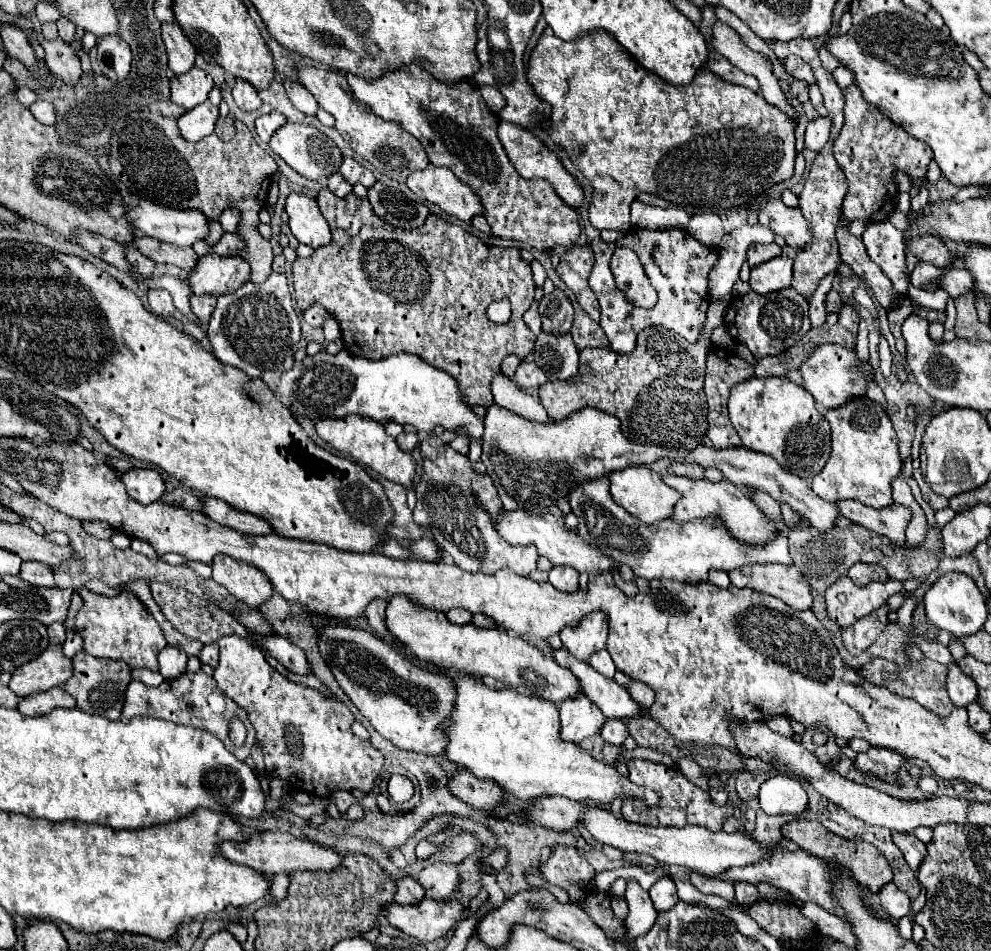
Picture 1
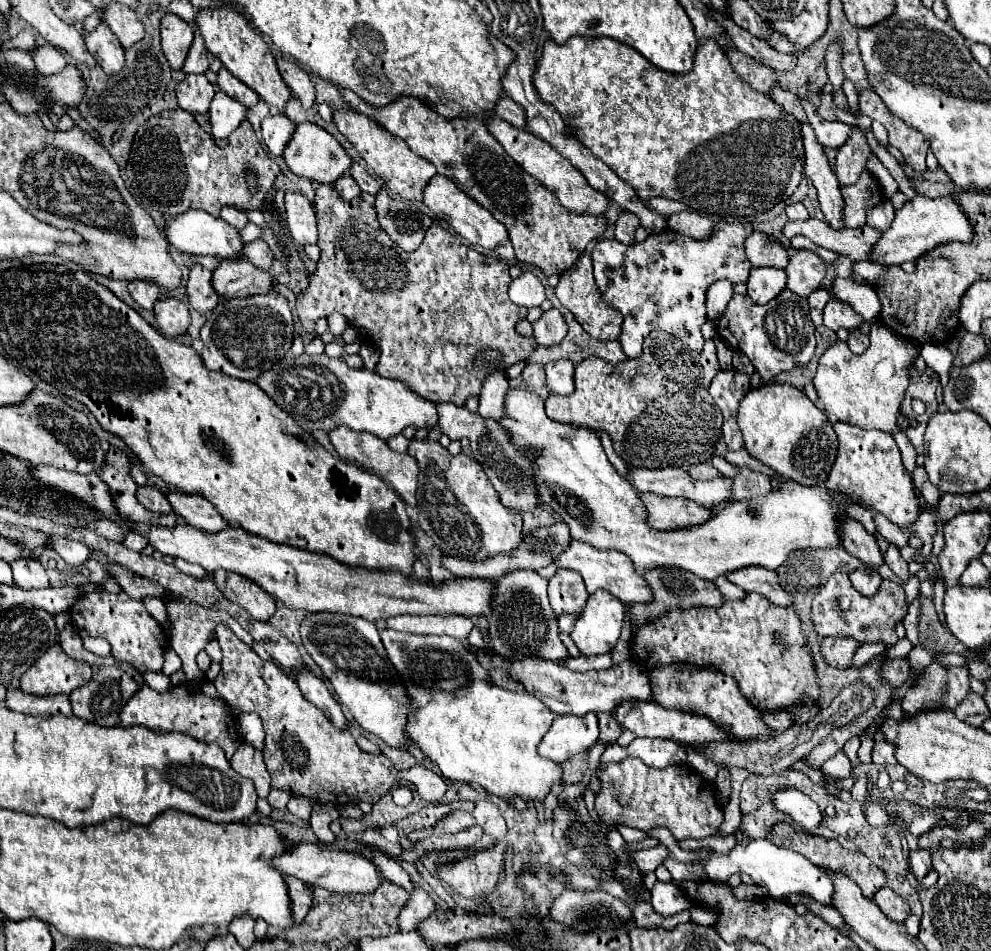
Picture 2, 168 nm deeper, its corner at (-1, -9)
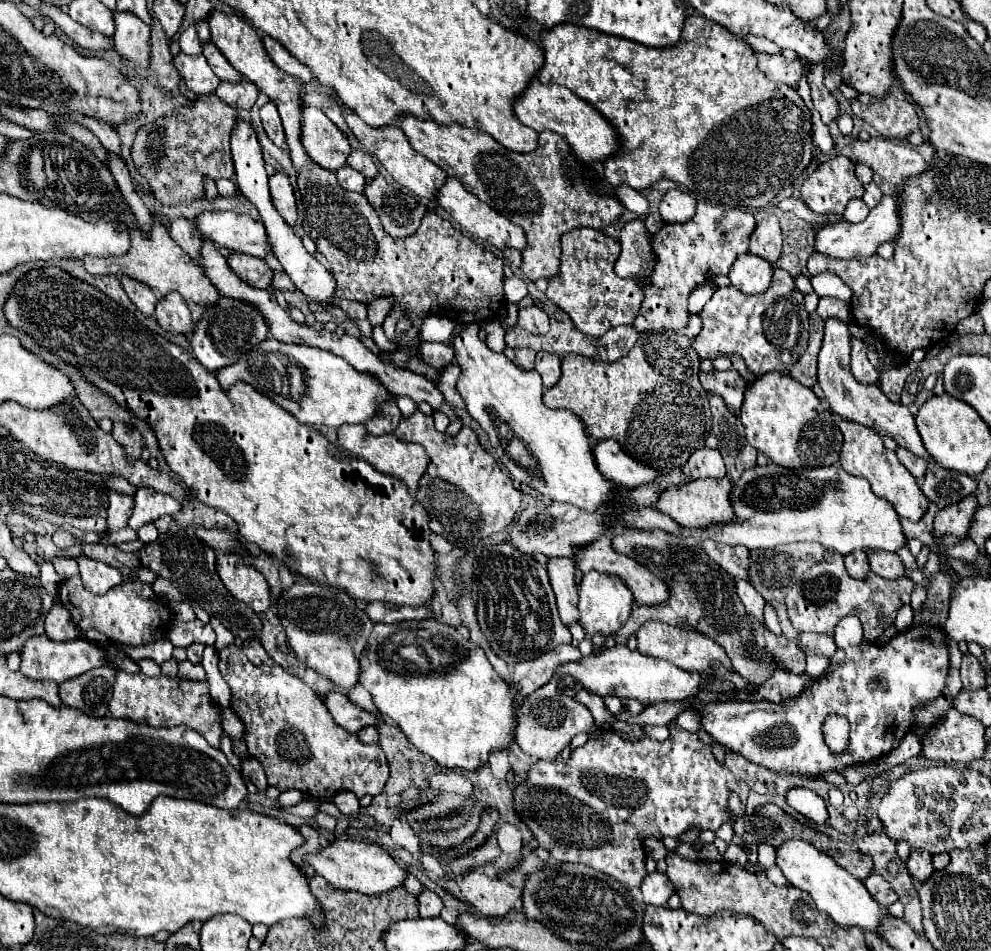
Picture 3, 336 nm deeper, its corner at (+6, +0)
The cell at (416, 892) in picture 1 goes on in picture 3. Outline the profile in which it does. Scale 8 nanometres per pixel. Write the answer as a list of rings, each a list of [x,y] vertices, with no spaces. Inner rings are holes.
[[[424,889],[418,897],[418,911],[420,911],[420,917],[438,917],[440,911],[442,911],[442,901],[436,893]]]

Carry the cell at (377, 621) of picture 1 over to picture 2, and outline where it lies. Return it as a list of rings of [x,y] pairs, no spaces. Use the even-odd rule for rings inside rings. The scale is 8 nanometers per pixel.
[[[381,630],[381,640],[385,644],[385,650],[387,650],[387,656],[393,664],[393,668],[399,672],[403,684],[405,684],[405,692],[409,696],[409,702],[411,702],[411,716],[407,716],[407,724],[405,724],[405,730],[407,734],[411,736],[411,740],[421,748],[421,752],[437,764],[437,768],[441,770],[443,778],[447,780],[455,780],[455,782],[465,782],[465,784],[471,784],[471,786],[481,786],[485,788],[487,792],[499,796],[499,798],[505,798],[505,800],[511,800],[513,796],[521,796],[523,800],[527,802],[535,802],[535,800],[545,800],[545,796],[551,792],[553,784],[555,782],[561,782],[561,766],[539,756],[537,754],[537,744],[541,742],[541,738],[547,734],[547,728],[551,726],[553,722],[553,714],[551,710],[537,698],[537,696],[531,696],[529,692],[511,692],[511,690],[503,690],[501,686],[493,684],[491,678],[489,678],[489,672],[481,666],[479,658],[475,652],[471,652],[461,640],[457,638],[451,638],[451,636],[417,636],[417,634],[407,634],[407,632],[395,632],[395,630]]]

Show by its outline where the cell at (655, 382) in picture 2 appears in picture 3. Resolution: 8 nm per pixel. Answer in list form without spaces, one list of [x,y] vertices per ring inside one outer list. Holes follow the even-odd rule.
[[[644,331],[630,349],[630,353],[614,363],[594,361],[584,355],[566,355],[562,359],[560,381],[544,391],[544,405],[550,409],[570,409],[586,425],[588,437],[594,441],[616,439],[630,457],[648,467],[670,471],[686,465],[688,457],[704,447],[704,439],[712,429],[712,413],[708,393],[698,381],[700,357],[692,349],[694,337],[678,335],[674,331]]]

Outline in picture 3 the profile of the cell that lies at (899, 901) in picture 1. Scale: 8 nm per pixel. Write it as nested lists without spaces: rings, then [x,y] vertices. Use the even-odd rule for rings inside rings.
[[[872,873],[866,881],[864,881],[866,889],[870,891],[870,895],[878,901],[878,905],[882,907],[890,907],[894,901],[898,901],[896,891],[890,887],[888,881],[884,881],[878,873]]]

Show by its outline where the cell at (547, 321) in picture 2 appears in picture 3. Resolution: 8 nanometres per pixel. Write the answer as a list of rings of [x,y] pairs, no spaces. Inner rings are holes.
[[[532,305],[532,307],[518,311],[516,327],[526,329],[534,335],[546,335],[550,327],[550,319],[548,319],[548,313],[540,305]]]

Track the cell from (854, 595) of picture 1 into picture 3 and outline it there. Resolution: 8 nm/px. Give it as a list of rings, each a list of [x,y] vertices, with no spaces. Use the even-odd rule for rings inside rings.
[[[826,551],[822,563],[808,569],[788,591],[786,605],[788,617],[798,631],[816,631],[832,635],[838,621],[846,615],[856,615],[864,627],[864,639],[874,641],[890,625],[894,625],[896,613],[902,605],[910,603],[914,583],[910,579],[884,579],[876,573],[868,573],[864,579],[850,579],[846,573],[842,555],[838,551]]]

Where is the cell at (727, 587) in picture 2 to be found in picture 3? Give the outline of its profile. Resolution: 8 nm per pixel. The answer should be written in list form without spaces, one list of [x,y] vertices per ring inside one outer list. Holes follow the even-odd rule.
[[[736,579],[736,591],[738,591],[738,597],[740,597],[740,601],[744,603],[746,611],[762,621],[764,597],[762,597],[760,593],[756,593],[754,587],[752,587],[748,581],[740,581],[740,579]]]

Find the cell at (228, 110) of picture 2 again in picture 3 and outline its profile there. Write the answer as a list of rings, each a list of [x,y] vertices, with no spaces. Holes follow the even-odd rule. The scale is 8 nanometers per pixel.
[[[222,81],[214,93],[216,93],[226,105],[236,107],[238,111],[250,111],[252,105],[256,103],[256,97],[258,97],[258,89],[256,89],[256,85],[252,85],[250,81],[240,81],[240,83],[236,83],[236,85]]]

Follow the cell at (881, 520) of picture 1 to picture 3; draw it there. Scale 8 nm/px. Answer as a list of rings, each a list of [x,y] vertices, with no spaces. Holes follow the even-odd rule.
[[[932,503],[928,507],[928,511],[922,515],[922,519],[918,521],[908,521],[904,517],[900,517],[900,525],[904,529],[904,535],[906,539],[918,539],[922,541],[924,545],[934,545],[934,537],[932,537],[932,521],[934,521],[934,515],[938,513],[938,507]]]

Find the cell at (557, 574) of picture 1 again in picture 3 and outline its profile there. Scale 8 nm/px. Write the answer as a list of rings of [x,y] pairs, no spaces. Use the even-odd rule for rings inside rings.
[[[554,557],[546,565],[550,585],[554,589],[560,619],[564,625],[572,625],[578,619],[578,587],[574,581],[574,561],[570,557]]]

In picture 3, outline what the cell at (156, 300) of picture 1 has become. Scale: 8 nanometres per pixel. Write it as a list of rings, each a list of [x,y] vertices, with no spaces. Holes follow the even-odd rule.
[[[176,291],[164,295],[156,303],[154,315],[156,315],[156,321],[160,323],[160,327],[170,333],[188,333],[192,327],[190,309],[186,307],[186,301]]]

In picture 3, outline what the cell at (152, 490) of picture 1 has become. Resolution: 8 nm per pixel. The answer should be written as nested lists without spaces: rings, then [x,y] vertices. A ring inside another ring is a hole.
[[[138,489],[134,497],[134,513],[128,519],[128,527],[138,531],[142,525],[148,525],[162,515],[174,515],[176,511],[180,511],[180,503],[170,495],[152,489]]]

